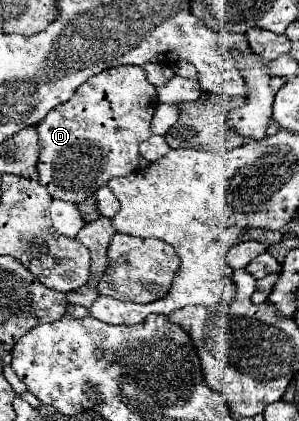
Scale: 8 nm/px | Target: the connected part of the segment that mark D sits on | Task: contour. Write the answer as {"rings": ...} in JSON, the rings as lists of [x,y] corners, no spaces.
{"rings":[[[120,65],[114,69],[106,69],[94,77],[90,77],[82,87],[76,89],[68,103],[58,105],[54,111],[38,123],[40,135],[40,159],[38,159],[38,181],[46,185],[54,199],[80,203],[94,195],[96,189],[108,183],[112,177],[124,177],[136,171],[138,163],[138,145],[140,141],[150,137],[150,119],[154,115],[154,101],[158,105],[158,97],[154,85],[146,81],[146,73],[136,65]]]}

